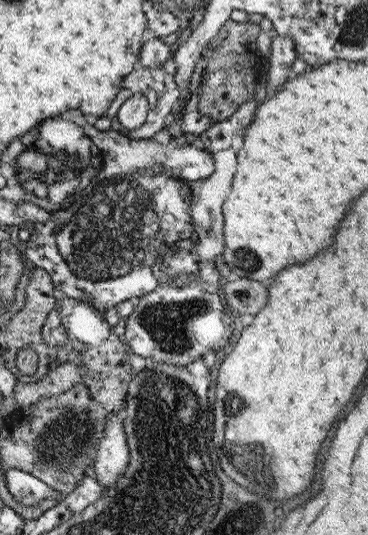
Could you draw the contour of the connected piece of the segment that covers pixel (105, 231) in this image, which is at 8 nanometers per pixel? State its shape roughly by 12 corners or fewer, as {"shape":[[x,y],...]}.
{"shape":[[95,181],[24,258],[101,313],[159,285],[192,234],[190,187]]}

